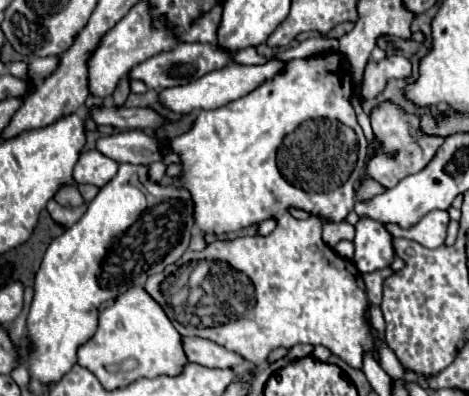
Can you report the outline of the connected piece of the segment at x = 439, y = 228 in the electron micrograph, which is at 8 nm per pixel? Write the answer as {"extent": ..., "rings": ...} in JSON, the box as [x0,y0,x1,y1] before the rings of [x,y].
{"extent":[384,210,450,248],"rings":[[[432,210],[410,228],[402,228],[398,224],[384,224],[384,226],[392,236],[414,240],[426,248],[436,248],[444,244],[448,222],[450,222],[450,216],[446,210]]]}

